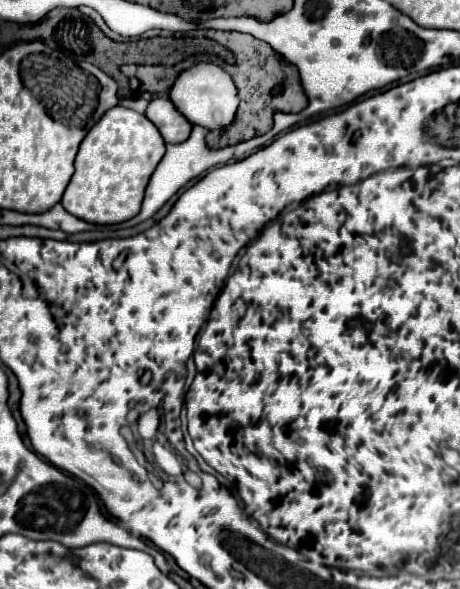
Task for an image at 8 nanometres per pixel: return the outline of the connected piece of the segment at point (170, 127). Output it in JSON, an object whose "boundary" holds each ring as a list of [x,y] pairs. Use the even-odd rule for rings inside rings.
{"boundary":[[[152,99],[146,109],[146,117],[158,127],[166,143],[182,143],[190,137],[190,121],[178,113],[170,99]]]}

